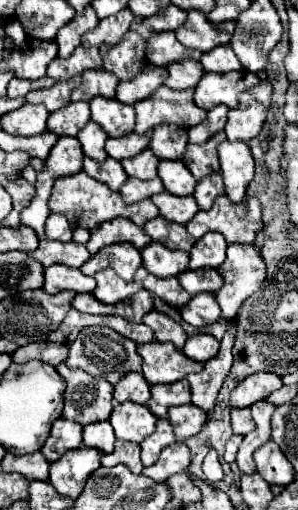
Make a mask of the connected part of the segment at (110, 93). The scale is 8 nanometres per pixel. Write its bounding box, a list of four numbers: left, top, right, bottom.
[72,71,120,101]

